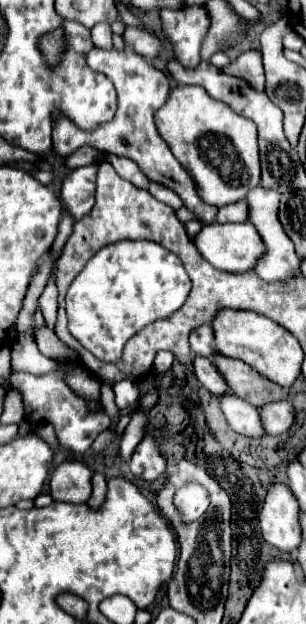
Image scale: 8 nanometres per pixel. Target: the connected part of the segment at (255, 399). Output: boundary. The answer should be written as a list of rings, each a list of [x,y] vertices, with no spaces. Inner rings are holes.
[[[215,351],[213,365],[227,381],[231,393],[245,399],[253,407],[263,407],[265,403],[287,397],[287,391],[283,387],[275,385],[273,381],[269,381],[267,377],[263,377],[261,373],[257,373],[253,367],[249,367],[239,359],[229,359],[219,351]]]

